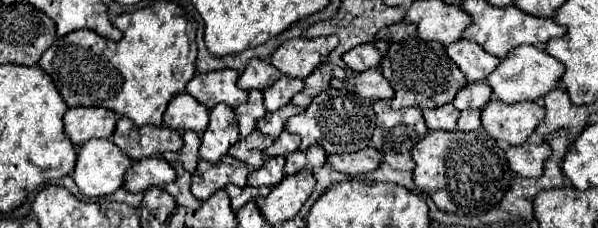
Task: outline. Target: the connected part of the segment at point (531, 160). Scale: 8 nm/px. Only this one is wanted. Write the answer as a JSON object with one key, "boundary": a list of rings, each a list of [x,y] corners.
{"boundary":[[[522,144],[522,146],[510,146],[506,152],[506,160],[508,166],[520,174],[520,176],[528,176],[528,178],[536,178],[542,172],[542,164],[548,158],[548,152],[552,152],[548,148],[548,144]]]}

